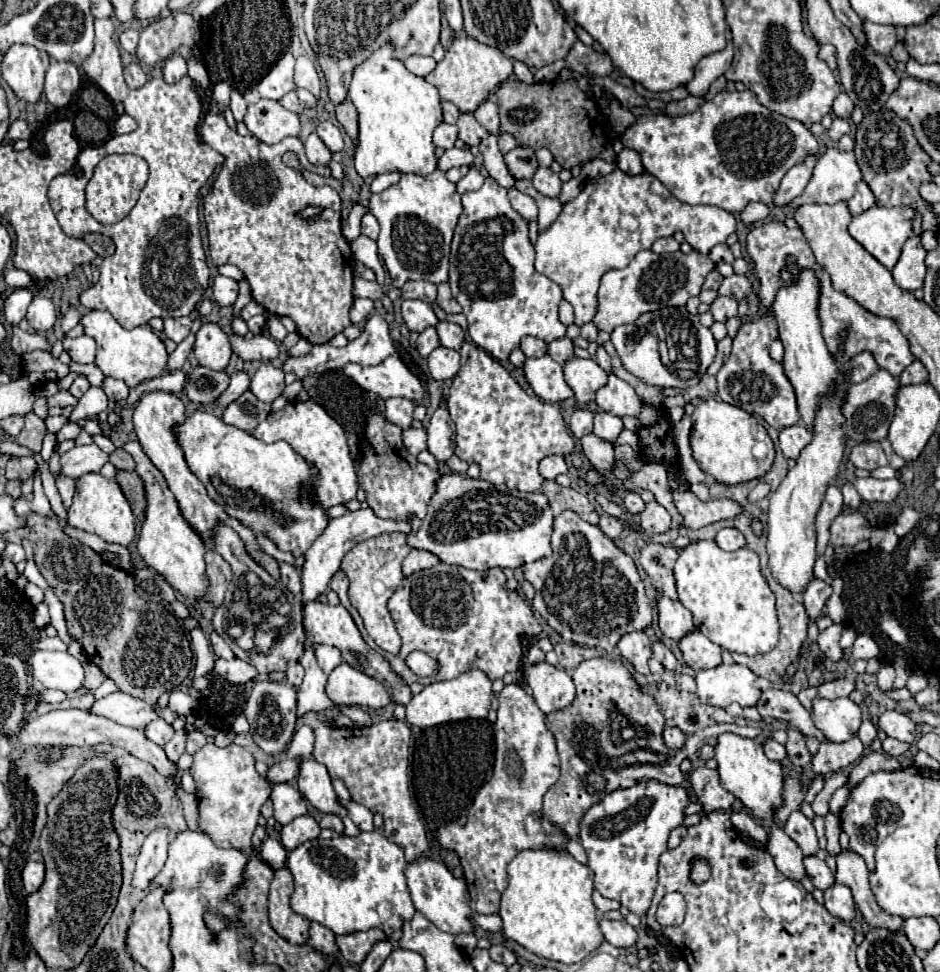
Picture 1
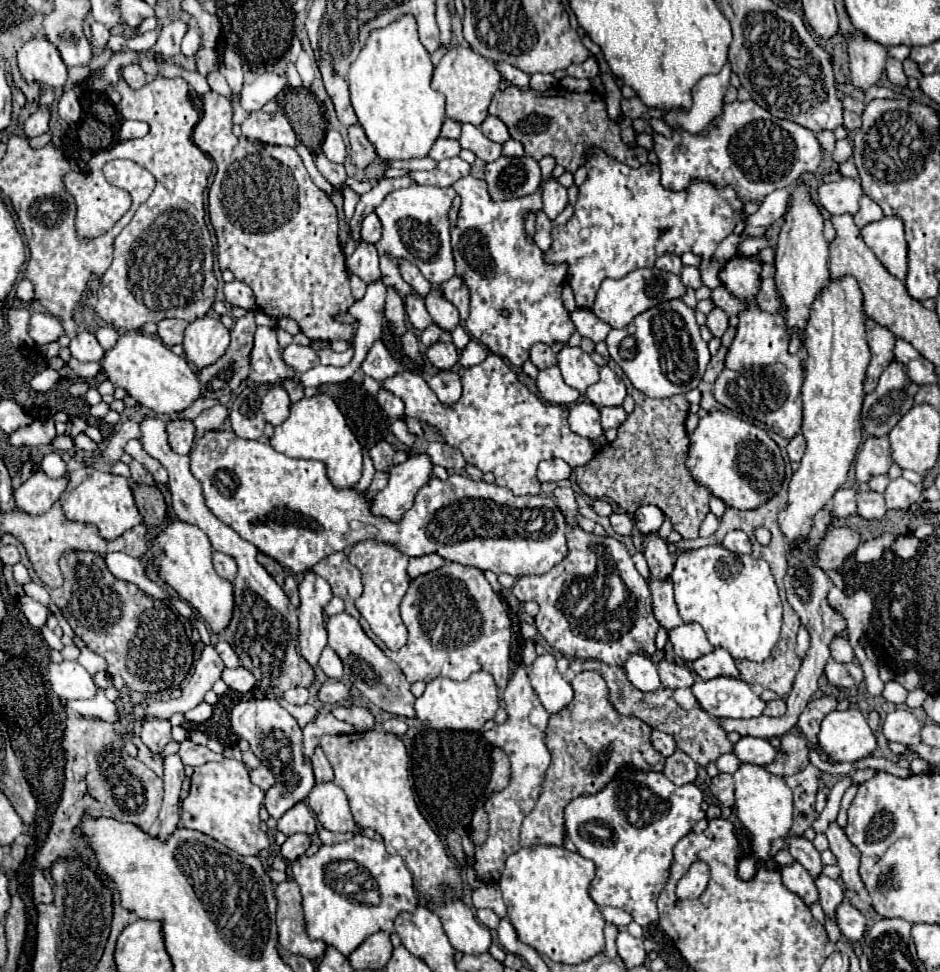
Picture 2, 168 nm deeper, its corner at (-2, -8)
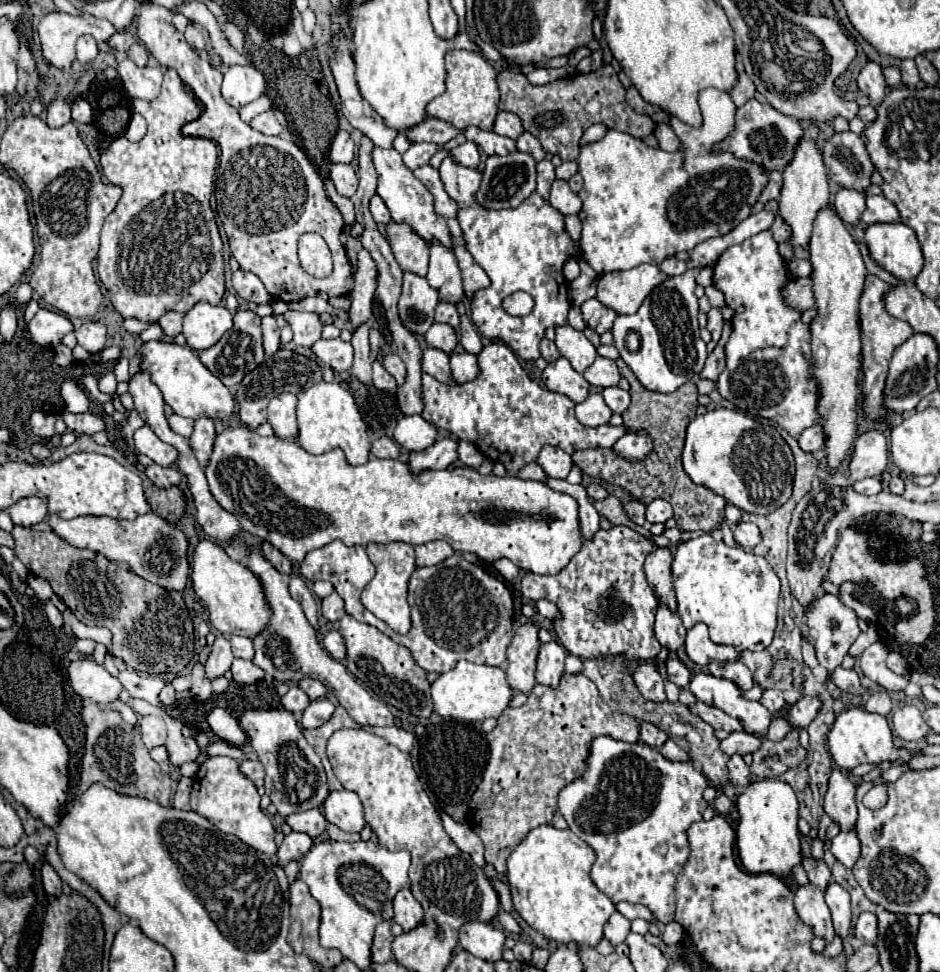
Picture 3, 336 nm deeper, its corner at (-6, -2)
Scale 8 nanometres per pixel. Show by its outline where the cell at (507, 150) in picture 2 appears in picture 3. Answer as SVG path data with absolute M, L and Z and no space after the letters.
M522 133L520 135L520 139L516 141L518 143L518 151L524 151L524 153L530 153L536 161L542 161L544 157L546 157L546 151L542 149L542 145L540 145L540 141L532 135L532 133Z

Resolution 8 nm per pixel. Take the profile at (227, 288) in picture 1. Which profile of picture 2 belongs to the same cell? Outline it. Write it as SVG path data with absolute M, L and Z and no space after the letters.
M230 281L224 285L224 295L226 295L226 303L234 305L234 307L242 307L242 309L256 309L256 301L254 301L254 293L252 289L242 283L242 281Z

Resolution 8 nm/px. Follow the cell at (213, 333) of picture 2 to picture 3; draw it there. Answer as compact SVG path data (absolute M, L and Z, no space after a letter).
M200 301L184 315L182 333L192 349L204 351L212 347L230 327L232 327L232 313L226 307Z

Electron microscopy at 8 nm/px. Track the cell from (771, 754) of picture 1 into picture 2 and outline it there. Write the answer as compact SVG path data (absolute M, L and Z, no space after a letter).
M742 737L734 745L734 755L740 761L756 763L756 765L770 765L776 759L776 749L770 745L768 739L758 739L758 737Z

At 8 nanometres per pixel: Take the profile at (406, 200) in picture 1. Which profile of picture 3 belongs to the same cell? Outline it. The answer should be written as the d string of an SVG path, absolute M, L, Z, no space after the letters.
M374 147L370 151L374 169L378 175L378 195L384 199L386 207L392 213L392 219L398 223L408 223L422 239L430 241L432 237L440 239L446 247L452 247L452 237L448 233L446 227L446 219L440 217L434 211L434 197L430 195L430 191L414 177L414 173L410 169L406 169L406 165L402 163L402 155L394 149L382 149L382 147Z

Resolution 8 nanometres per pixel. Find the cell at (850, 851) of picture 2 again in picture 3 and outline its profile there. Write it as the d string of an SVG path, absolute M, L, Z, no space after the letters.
M838 767L832 769L826 799L824 799L824 811L836 823L840 823L842 831L848 831L848 829L852 829L856 825L858 813L856 813L854 793L856 793L856 785L850 779L850 775L840 771Z

